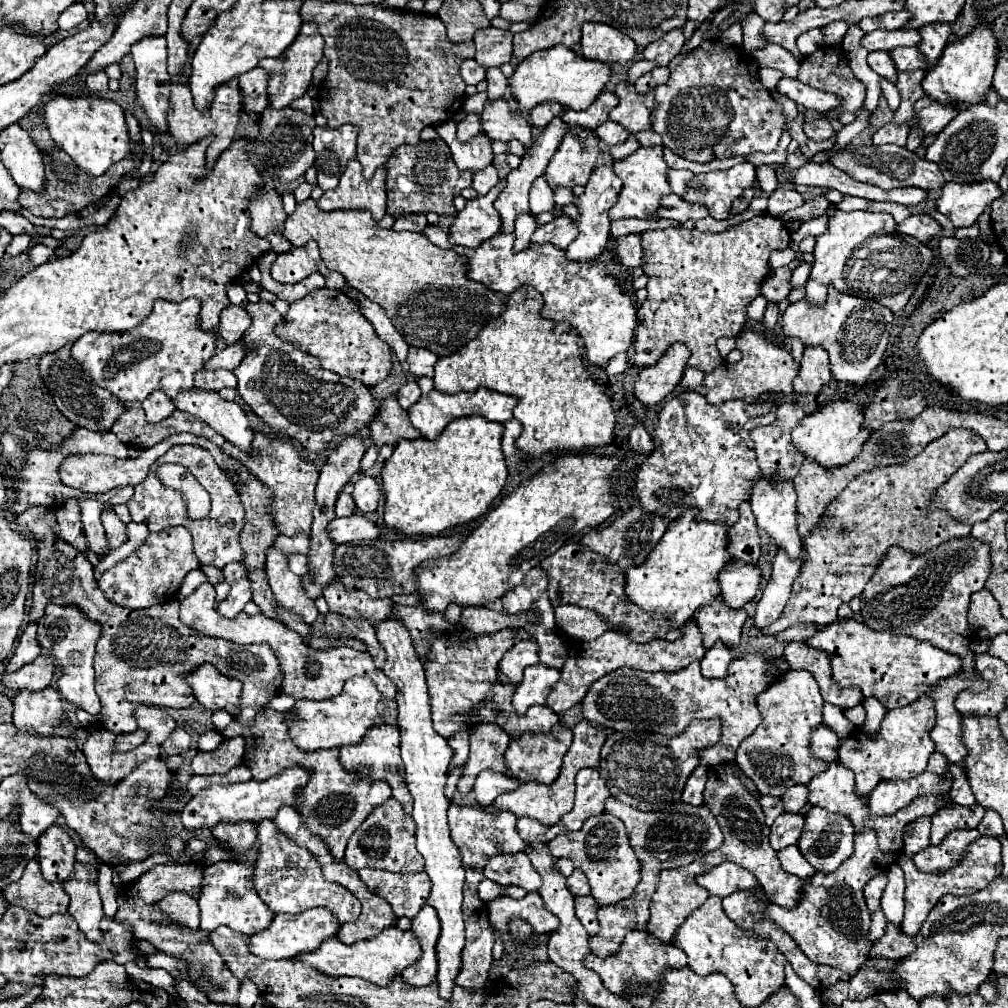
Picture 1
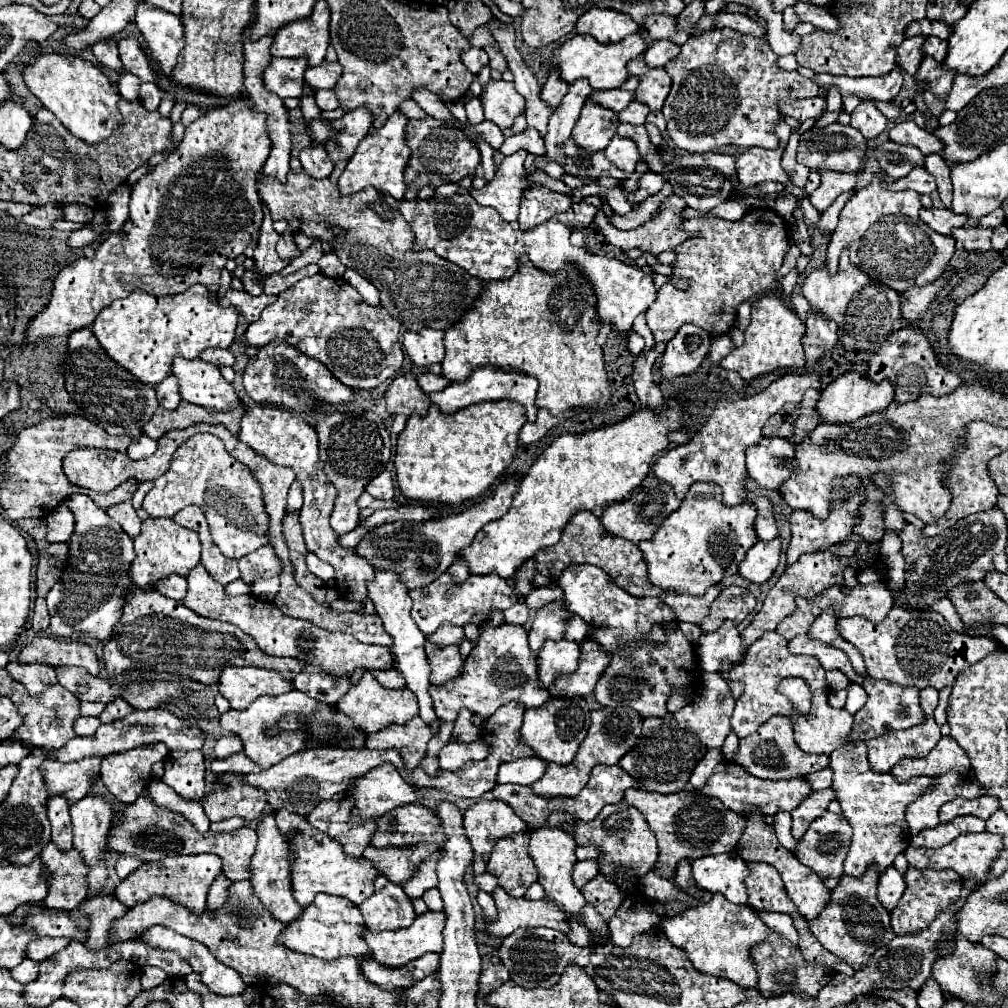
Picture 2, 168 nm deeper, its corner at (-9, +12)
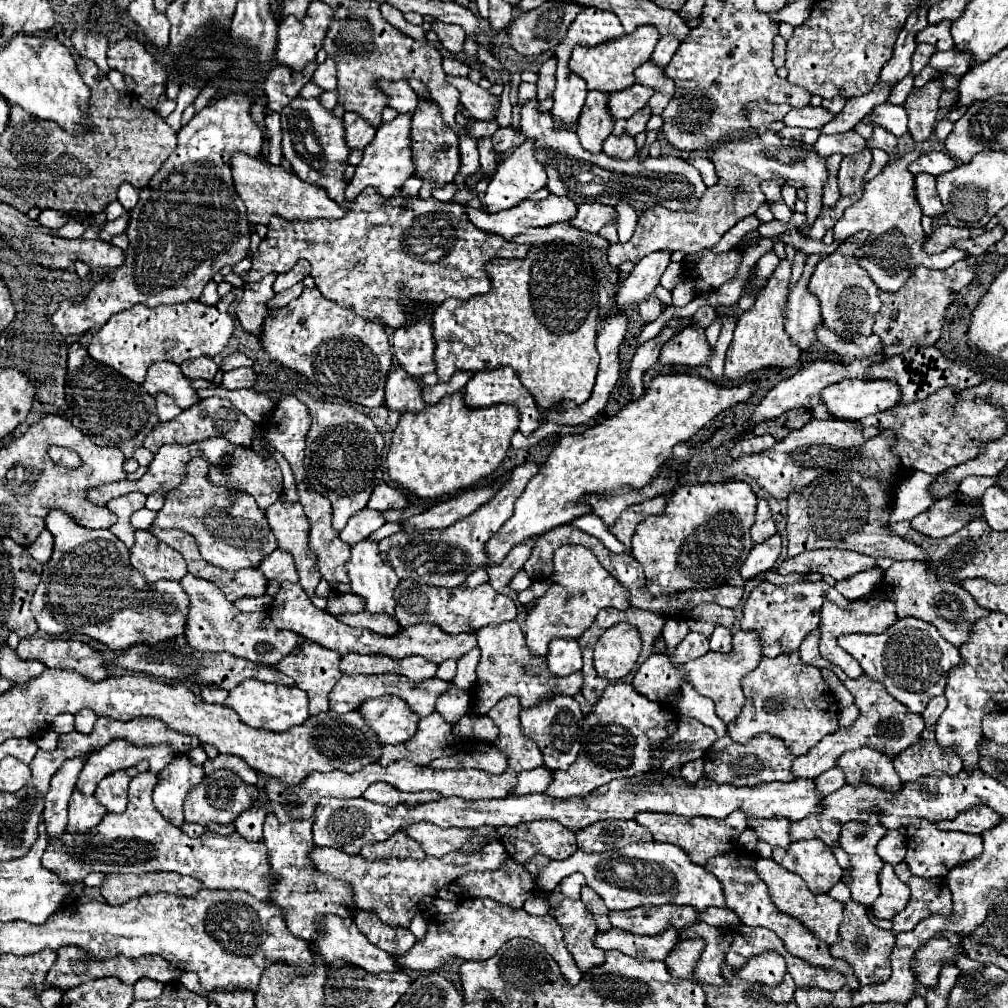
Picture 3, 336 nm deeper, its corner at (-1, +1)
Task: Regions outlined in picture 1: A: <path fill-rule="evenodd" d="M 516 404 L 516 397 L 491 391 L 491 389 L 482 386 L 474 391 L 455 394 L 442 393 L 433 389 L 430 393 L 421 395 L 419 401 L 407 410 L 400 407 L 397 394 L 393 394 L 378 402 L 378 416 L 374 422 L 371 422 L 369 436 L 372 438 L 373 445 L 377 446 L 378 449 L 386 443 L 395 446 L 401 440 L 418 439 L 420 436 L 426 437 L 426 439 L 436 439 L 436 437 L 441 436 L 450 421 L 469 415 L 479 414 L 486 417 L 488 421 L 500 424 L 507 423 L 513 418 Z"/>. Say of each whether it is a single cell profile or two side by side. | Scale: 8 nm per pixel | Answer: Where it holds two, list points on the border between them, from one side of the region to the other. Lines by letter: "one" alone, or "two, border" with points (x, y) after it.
A: two, border (407, 410), (409, 420), (421, 435)

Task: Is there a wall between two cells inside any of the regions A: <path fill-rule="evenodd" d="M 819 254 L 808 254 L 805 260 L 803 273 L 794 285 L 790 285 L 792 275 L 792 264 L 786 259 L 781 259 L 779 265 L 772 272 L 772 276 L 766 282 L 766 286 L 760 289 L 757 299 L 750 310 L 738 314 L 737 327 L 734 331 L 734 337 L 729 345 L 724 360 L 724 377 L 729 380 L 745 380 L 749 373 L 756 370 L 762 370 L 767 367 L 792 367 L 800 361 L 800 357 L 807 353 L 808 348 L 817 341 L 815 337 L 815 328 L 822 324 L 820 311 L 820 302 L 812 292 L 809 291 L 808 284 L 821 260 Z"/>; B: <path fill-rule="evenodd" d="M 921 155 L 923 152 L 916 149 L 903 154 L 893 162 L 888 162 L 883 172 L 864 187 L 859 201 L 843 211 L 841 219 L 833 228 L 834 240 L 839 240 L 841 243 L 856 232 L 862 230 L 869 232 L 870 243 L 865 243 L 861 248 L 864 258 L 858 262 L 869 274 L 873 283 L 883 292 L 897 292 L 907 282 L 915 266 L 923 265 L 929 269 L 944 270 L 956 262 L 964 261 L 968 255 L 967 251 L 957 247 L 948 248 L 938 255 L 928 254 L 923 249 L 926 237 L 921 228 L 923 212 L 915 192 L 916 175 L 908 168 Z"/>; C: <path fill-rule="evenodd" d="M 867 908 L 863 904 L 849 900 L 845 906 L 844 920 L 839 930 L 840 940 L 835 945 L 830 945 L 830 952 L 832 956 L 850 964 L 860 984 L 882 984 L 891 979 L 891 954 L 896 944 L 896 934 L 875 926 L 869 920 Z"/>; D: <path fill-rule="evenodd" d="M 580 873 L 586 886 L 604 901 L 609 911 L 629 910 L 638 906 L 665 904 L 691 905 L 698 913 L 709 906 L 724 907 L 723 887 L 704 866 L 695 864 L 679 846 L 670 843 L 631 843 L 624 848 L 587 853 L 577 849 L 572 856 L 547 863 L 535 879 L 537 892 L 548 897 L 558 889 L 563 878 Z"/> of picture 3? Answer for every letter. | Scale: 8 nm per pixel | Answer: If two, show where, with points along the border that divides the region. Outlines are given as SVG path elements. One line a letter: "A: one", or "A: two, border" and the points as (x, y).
A: two, border (791, 286), (782, 308), (783, 326), (788, 336), (803, 353)
B: one
C: one
D: one

